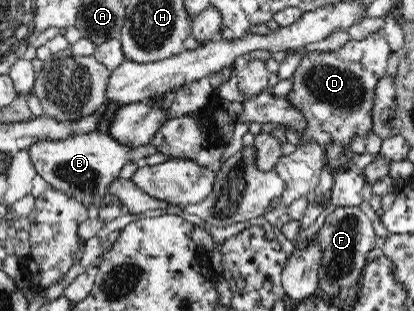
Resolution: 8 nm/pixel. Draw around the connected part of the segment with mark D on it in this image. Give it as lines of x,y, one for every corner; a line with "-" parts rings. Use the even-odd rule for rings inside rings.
384,30
372,32
367,38
354,42
336,51
310,51
296,69
291,81
292,90
287,94
289,101
307,116
308,128
303,140
312,140
319,146
330,142
349,144
354,134
366,137
373,128
372,107
376,82
386,73
386,60
390,54

